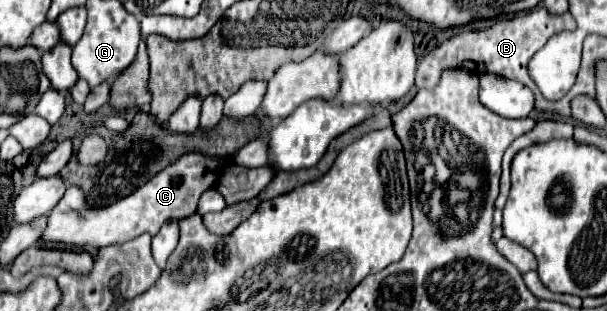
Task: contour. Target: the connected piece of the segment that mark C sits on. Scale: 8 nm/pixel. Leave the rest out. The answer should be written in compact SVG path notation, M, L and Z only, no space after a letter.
M184 154L174 164L158 172L142 188L138 188L134 194L102 210L86 210L86 200L82 198L82 190L74 190L74 186L70 186L62 196L62 200L58 202L58 206L54 206L54 210L48 214L48 224L40 240L66 244L80 252L82 250L96 252L104 246L124 244L128 240L134 240L144 232L156 234L168 218L186 218L194 214L202 192L206 192L216 184L216 178L222 168L224 162L220 158L206 158L204 154Z

